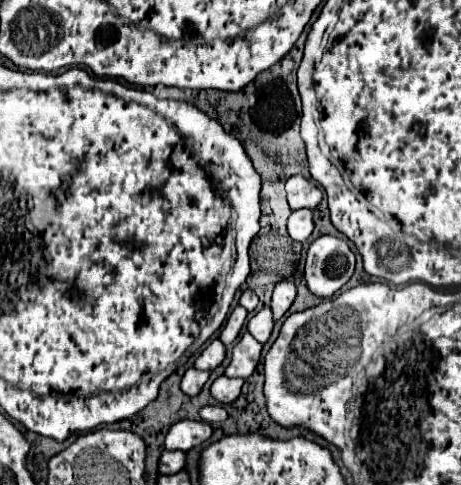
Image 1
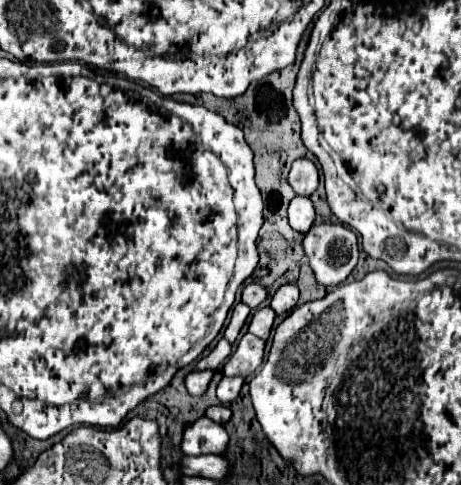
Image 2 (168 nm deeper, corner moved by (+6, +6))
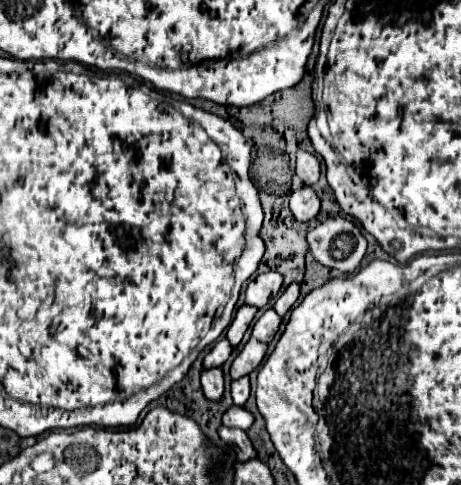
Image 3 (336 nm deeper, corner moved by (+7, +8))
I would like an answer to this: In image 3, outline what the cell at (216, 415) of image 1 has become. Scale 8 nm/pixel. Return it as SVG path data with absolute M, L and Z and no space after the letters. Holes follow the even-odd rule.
M232 406L226 414L224 414L224 426L228 428L240 428L240 430L248 430L254 424L254 414L248 412L242 406Z

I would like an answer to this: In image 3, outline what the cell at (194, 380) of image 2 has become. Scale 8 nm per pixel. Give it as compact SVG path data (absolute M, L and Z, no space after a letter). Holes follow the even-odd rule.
M210 368L202 372L202 388L206 398L220 400L224 394L224 372L222 368Z

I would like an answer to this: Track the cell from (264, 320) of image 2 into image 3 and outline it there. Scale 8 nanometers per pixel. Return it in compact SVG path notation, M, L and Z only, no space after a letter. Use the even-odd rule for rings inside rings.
M268 308L268 310L258 318L258 322L254 324L252 336L254 336L256 340L260 340L260 342L272 342L272 338L276 336L276 332L278 332L278 328L280 328L280 322L282 322L282 318L280 318L272 308Z

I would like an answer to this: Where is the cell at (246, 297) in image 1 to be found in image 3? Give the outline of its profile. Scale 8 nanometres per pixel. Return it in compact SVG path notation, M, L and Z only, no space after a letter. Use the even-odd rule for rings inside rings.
M280 272L258 274L254 280L250 280L246 288L246 304L256 308L266 308L278 296L282 280L284 278L280 276Z

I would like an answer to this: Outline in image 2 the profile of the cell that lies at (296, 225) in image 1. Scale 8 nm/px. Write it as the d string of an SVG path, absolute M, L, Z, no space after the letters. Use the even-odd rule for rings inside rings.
M295 196L289 204L289 226L297 232L307 232L315 220L315 210L309 198Z

